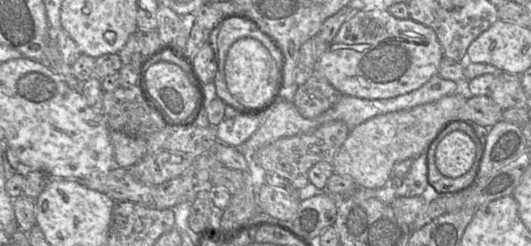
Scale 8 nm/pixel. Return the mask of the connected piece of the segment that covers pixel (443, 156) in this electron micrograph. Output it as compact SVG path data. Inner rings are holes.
M452 131L438 144L435 164L439 172L449 178L458 178L467 173L476 158L477 146L462 131Z

